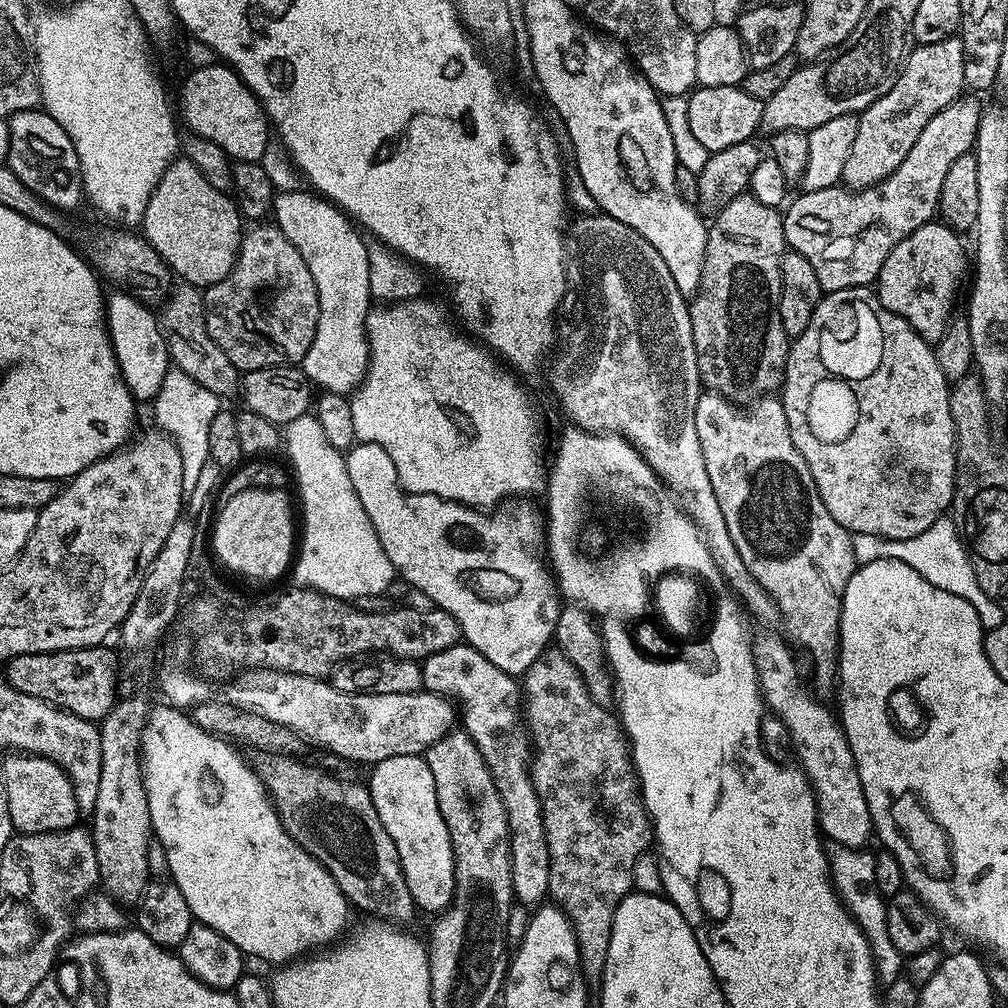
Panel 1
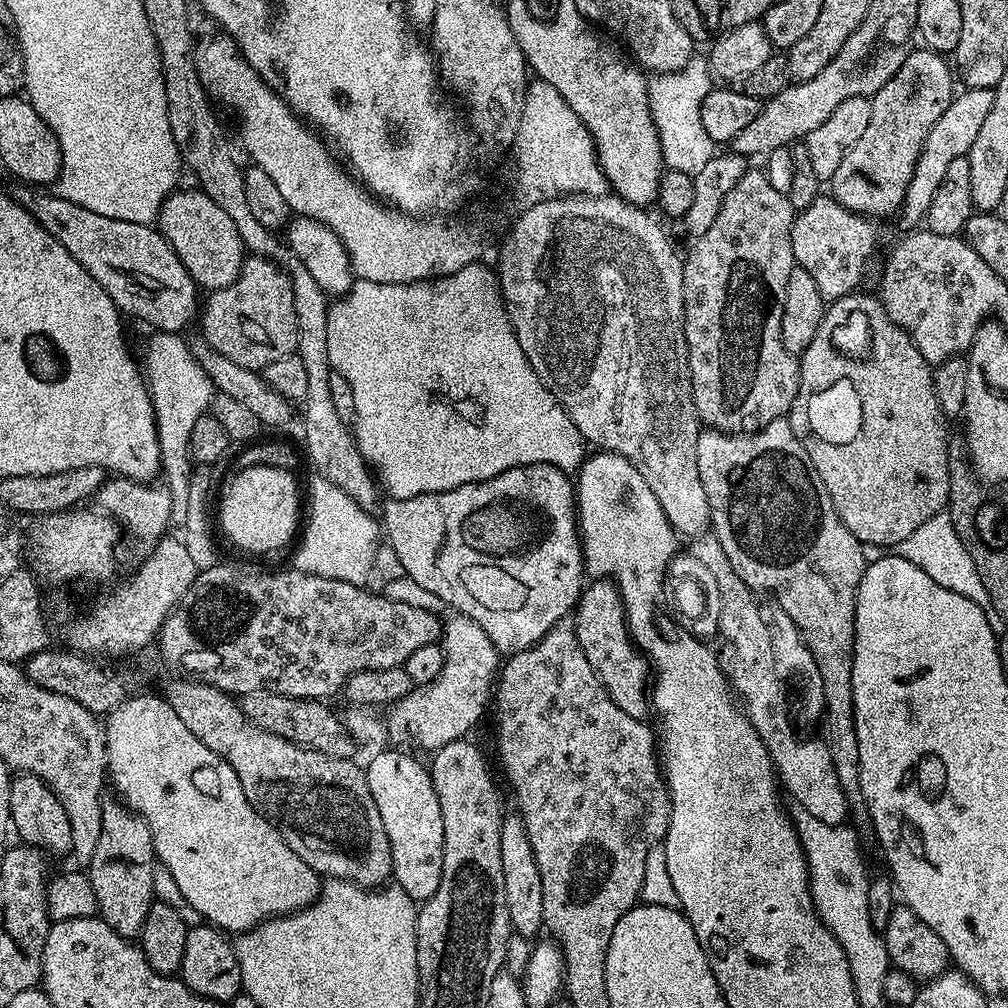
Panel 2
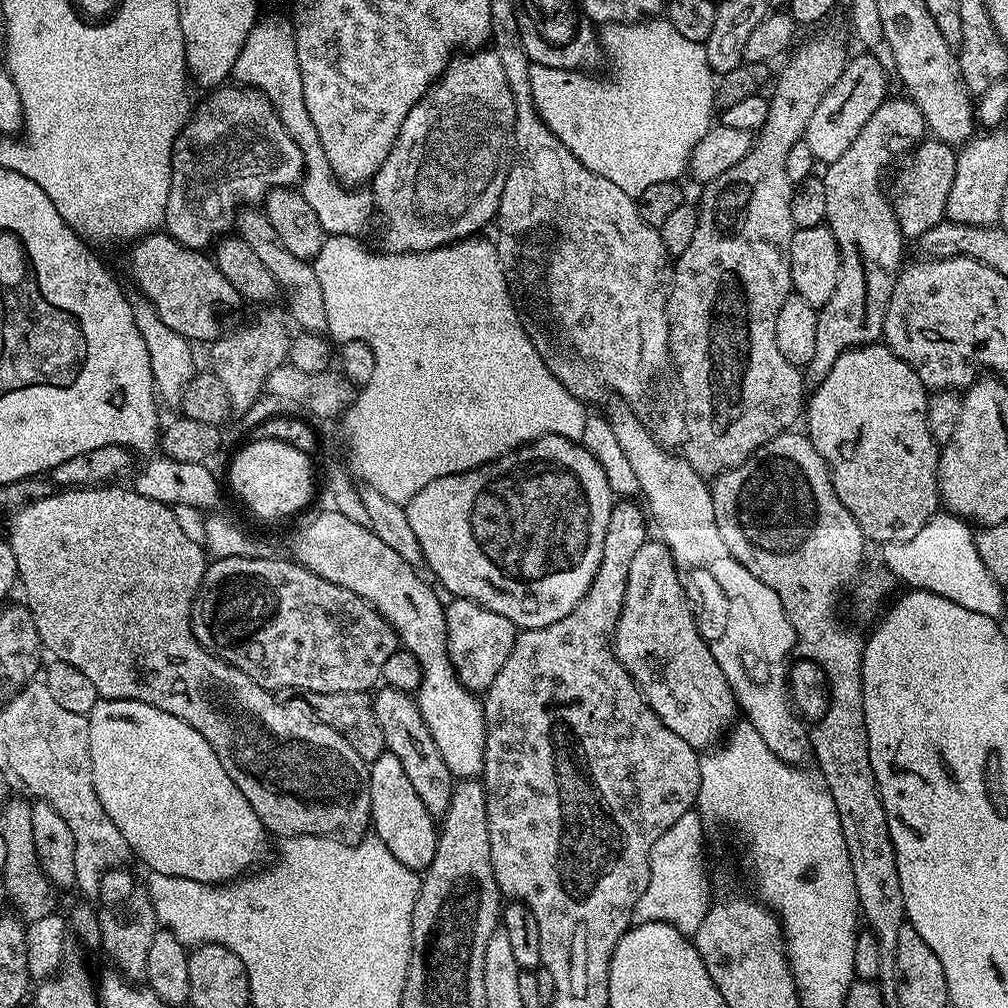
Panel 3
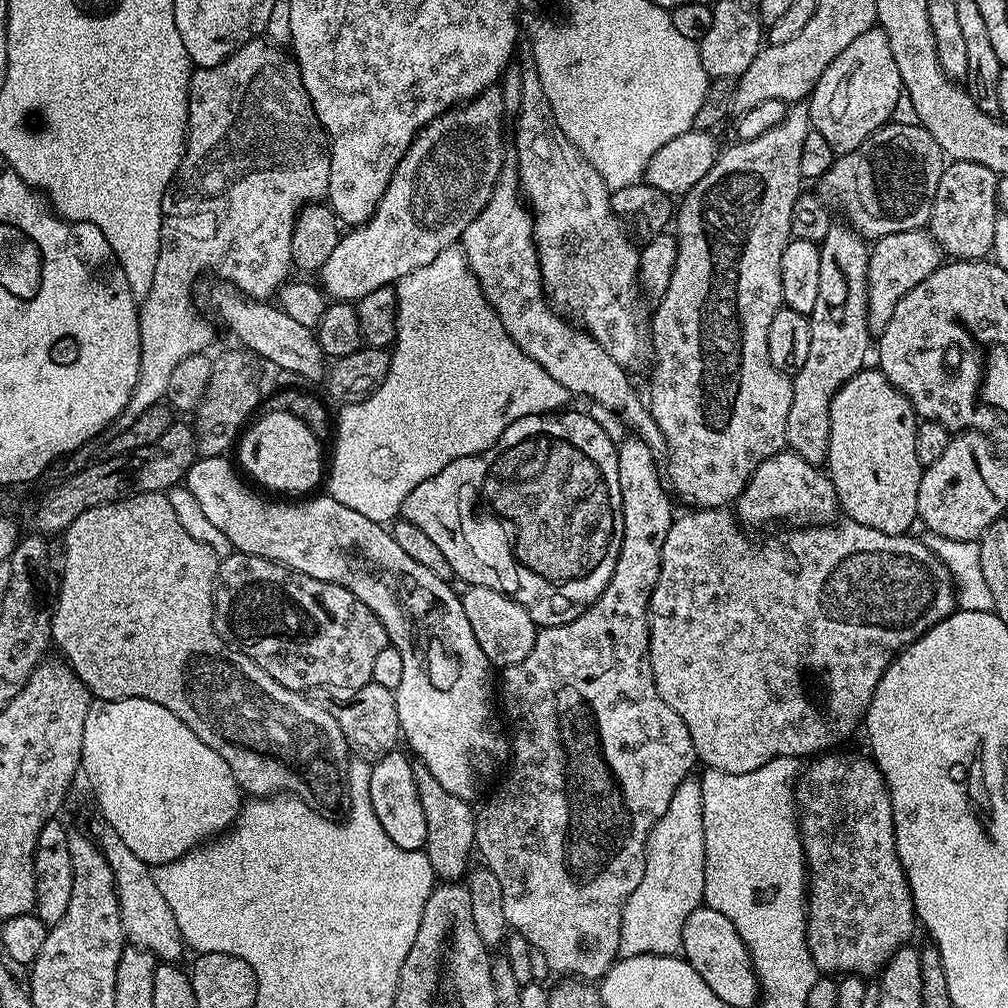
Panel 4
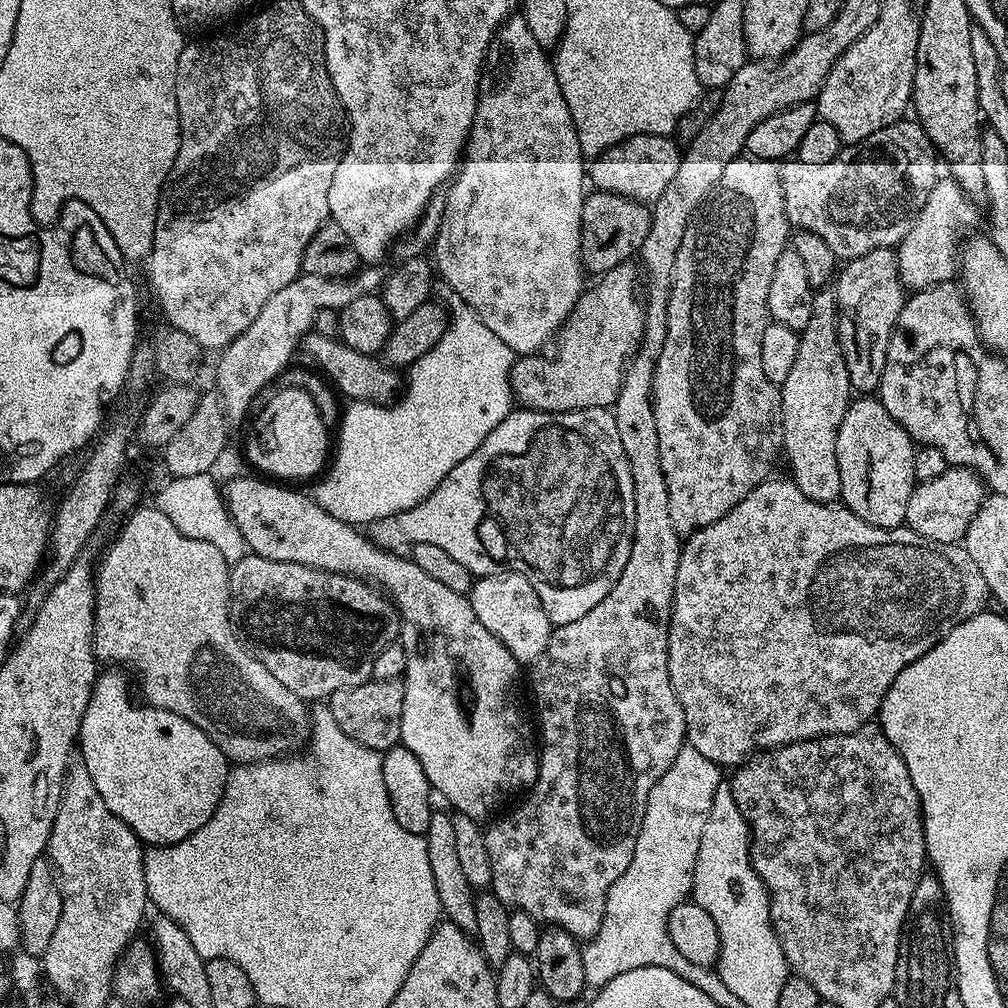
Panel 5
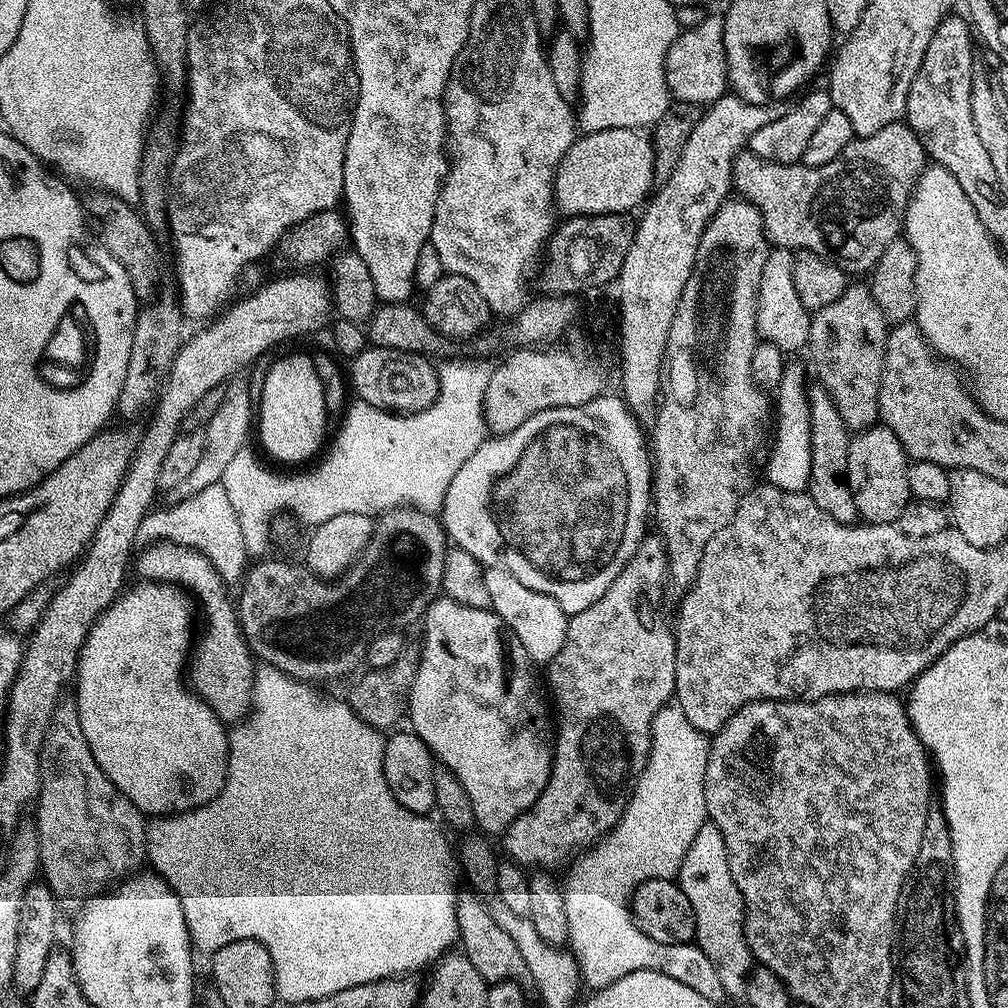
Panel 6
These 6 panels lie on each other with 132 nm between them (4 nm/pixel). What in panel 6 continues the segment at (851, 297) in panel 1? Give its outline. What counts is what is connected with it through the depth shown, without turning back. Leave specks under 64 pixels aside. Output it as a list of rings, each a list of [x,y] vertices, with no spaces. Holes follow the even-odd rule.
[[[883,426],[857,432],[848,441],[848,485],[856,515],[870,524],[896,524],[913,499],[908,481],[910,458],[894,433]]]

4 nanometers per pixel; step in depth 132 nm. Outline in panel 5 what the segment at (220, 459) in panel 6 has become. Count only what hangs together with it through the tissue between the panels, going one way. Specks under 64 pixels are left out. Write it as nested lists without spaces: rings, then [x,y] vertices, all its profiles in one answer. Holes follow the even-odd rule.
[[[364,266],[351,278],[301,274],[296,277],[294,282],[290,282],[290,286],[282,286],[282,290],[278,290],[278,294],[274,294],[270,298],[270,302],[266,302],[266,306],[262,306],[258,318],[254,318],[254,322],[250,322],[250,326],[246,326],[246,330],[242,330],[242,334],[238,334],[238,338],[231,340],[219,353],[220,361],[216,364],[217,389],[215,388],[215,391],[220,397],[220,403],[224,406],[224,415],[228,417],[229,421],[236,422],[236,420],[242,419],[247,414],[248,407],[252,404],[252,399],[276,375],[277,379],[293,363],[293,361],[291,362],[292,355],[295,354],[296,348],[298,352],[298,345],[303,341],[304,337],[313,331],[315,316],[320,308],[339,310],[345,308],[350,302],[354,302],[354,298],[375,293],[386,279],[385,269],[382,269],[383,267],[380,266]]]

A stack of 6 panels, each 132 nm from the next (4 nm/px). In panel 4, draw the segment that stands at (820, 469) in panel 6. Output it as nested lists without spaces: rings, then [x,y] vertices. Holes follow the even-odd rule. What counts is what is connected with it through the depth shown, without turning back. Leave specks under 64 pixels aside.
[[[834,222],[830,226],[830,234],[820,245],[822,270],[818,281],[818,302],[814,302],[812,315],[808,317],[810,326],[810,350],[802,370],[792,376],[792,401],[790,402],[790,418],[786,422],[788,435],[787,447],[797,452],[806,462],[820,466],[827,461],[830,446],[830,402],[832,395],[846,381],[854,378],[865,367],[864,359],[868,356],[868,343],[873,343],[873,333],[868,330],[868,254],[869,245],[865,237],[849,228],[847,223]]]

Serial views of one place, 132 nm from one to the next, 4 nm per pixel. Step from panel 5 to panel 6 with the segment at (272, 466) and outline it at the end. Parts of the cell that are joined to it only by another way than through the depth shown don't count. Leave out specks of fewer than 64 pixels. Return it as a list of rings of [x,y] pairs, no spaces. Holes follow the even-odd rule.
[[[296,352],[293,356],[284,356],[268,368],[264,376],[264,385],[258,392],[258,432],[260,444],[284,466],[300,466],[316,451],[325,447],[324,435],[328,432],[330,417],[326,410],[326,398],[322,398],[322,378],[314,366],[312,356]]]

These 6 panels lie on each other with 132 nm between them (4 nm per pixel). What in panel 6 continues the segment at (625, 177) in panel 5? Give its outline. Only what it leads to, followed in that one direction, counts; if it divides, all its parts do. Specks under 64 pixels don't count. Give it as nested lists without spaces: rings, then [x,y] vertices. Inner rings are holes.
[[[615,128],[590,132],[573,142],[558,166],[556,181],[552,184],[554,208],[557,213],[564,212],[565,217],[628,214],[631,208],[639,209],[649,199],[654,188],[652,180],[654,181],[655,176],[656,155],[652,149],[651,139],[643,131],[634,128]]]

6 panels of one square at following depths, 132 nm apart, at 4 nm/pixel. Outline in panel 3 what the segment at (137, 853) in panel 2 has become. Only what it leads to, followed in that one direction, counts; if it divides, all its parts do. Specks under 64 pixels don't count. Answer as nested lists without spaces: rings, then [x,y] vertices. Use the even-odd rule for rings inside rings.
[[[127,867],[109,868],[100,876],[100,891],[98,893],[98,911],[96,917],[100,923],[99,947],[104,947],[106,955],[112,959],[111,967],[119,972],[126,980],[140,982],[144,980],[146,974],[146,953],[150,950],[150,941],[154,939],[154,934],[158,930],[154,906],[150,902],[147,883],[135,880],[128,873]]]

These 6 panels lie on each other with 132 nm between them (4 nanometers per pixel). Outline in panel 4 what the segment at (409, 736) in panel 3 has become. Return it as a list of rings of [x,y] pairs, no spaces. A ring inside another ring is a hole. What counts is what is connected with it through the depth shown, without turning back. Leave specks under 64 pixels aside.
[[[419,762],[413,763],[414,786],[418,786],[418,798],[426,814],[426,842],[422,851],[430,858],[437,881],[460,882],[469,871],[468,855],[473,855],[476,846],[476,812],[469,801],[450,794],[434,779],[434,774]]]

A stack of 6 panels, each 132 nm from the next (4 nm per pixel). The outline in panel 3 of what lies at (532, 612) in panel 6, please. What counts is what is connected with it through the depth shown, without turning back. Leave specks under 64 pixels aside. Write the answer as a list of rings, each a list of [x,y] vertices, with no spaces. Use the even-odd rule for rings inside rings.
[[[449,599],[444,613],[448,656],[456,668],[456,679],[462,681],[474,693],[487,692],[494,678],[498,678],[498,670],[502,670],[506,658],[510,658],[510,650],[514,650],[518,635],[516,625],[502,618],[502,614],[494,614],[494,610],[486,610],[486,606],[473,600]]]

